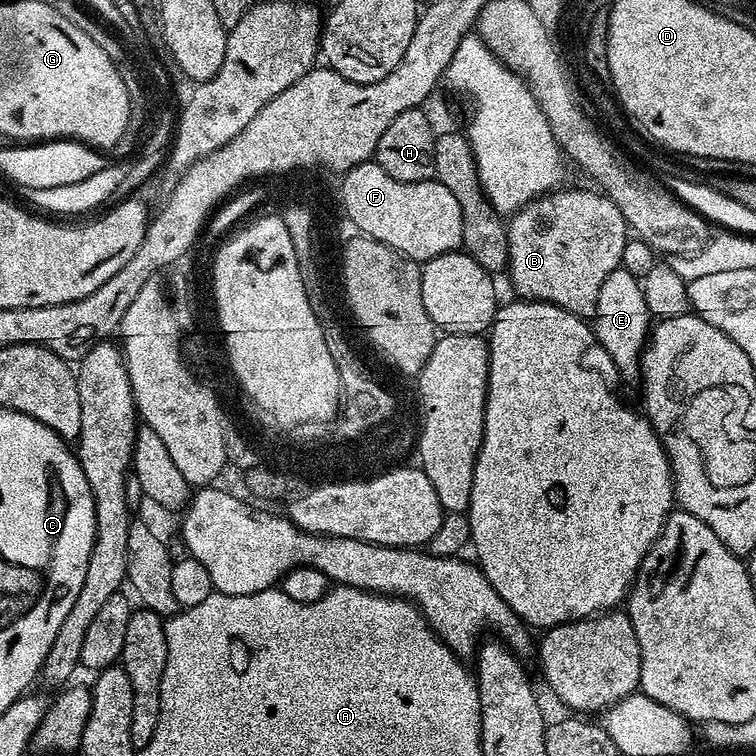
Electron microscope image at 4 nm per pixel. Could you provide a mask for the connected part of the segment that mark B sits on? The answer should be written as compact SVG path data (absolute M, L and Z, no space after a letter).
M568 187L539 196L525 208L511 213L506 224L509 242L506 275L519 299L541 300L575 316L592 318L596 315L602 282L606 282L613 270L620 267L622 250L630 239L630 229L622 218L622 210L618 210L618 206L614 206L603 192Z

